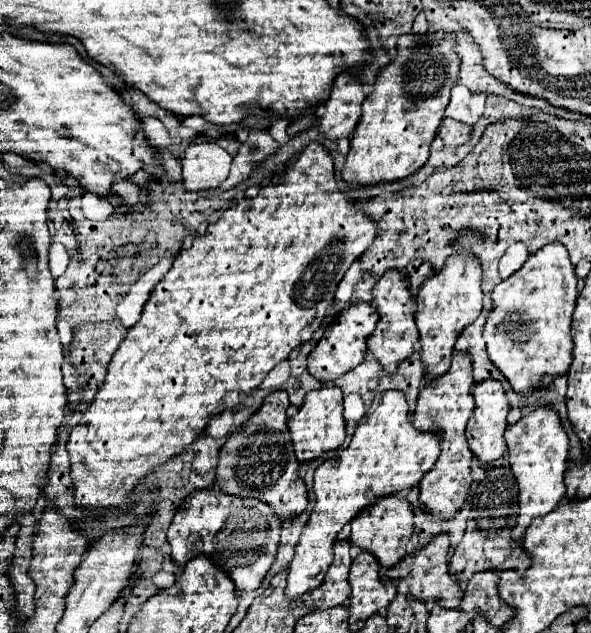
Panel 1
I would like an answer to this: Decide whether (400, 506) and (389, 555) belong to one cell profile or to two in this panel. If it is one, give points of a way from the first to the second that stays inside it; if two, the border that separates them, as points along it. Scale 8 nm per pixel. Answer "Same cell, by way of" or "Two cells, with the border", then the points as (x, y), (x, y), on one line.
Same cell, by way of (398, 519), (379, 539)

